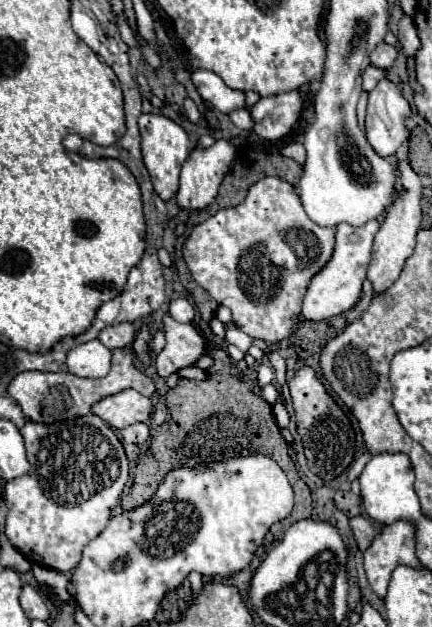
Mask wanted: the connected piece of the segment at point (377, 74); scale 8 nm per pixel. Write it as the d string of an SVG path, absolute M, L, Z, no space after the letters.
M367 67L363 73L363 89L371 91L381 79L385 79L385 71L379 67Z

